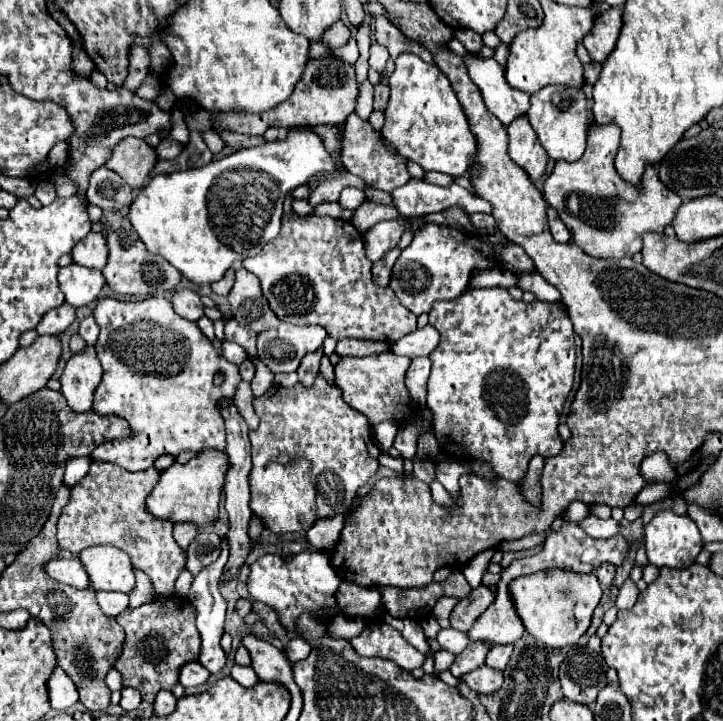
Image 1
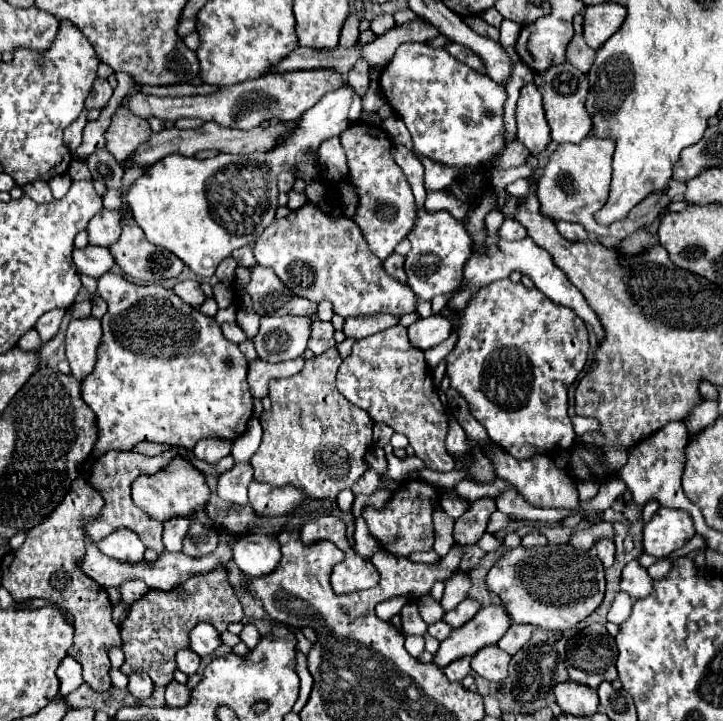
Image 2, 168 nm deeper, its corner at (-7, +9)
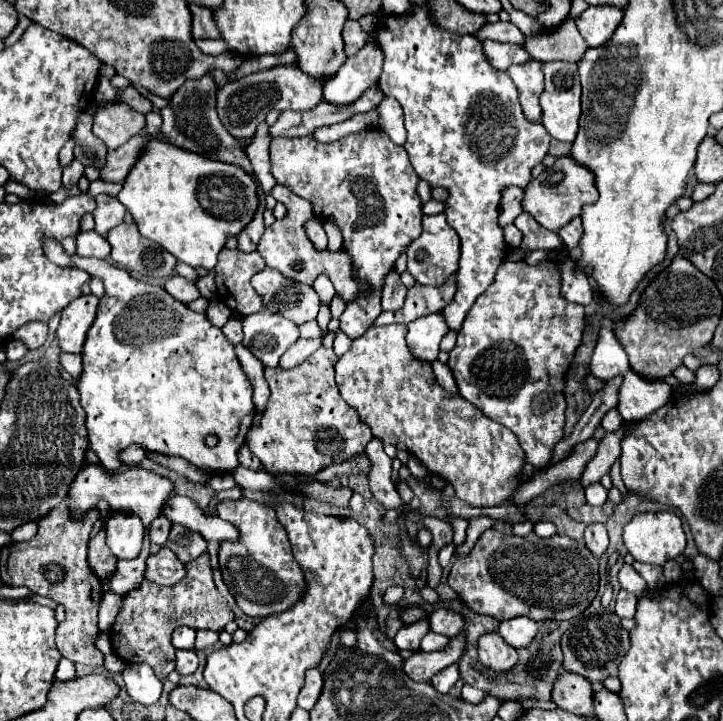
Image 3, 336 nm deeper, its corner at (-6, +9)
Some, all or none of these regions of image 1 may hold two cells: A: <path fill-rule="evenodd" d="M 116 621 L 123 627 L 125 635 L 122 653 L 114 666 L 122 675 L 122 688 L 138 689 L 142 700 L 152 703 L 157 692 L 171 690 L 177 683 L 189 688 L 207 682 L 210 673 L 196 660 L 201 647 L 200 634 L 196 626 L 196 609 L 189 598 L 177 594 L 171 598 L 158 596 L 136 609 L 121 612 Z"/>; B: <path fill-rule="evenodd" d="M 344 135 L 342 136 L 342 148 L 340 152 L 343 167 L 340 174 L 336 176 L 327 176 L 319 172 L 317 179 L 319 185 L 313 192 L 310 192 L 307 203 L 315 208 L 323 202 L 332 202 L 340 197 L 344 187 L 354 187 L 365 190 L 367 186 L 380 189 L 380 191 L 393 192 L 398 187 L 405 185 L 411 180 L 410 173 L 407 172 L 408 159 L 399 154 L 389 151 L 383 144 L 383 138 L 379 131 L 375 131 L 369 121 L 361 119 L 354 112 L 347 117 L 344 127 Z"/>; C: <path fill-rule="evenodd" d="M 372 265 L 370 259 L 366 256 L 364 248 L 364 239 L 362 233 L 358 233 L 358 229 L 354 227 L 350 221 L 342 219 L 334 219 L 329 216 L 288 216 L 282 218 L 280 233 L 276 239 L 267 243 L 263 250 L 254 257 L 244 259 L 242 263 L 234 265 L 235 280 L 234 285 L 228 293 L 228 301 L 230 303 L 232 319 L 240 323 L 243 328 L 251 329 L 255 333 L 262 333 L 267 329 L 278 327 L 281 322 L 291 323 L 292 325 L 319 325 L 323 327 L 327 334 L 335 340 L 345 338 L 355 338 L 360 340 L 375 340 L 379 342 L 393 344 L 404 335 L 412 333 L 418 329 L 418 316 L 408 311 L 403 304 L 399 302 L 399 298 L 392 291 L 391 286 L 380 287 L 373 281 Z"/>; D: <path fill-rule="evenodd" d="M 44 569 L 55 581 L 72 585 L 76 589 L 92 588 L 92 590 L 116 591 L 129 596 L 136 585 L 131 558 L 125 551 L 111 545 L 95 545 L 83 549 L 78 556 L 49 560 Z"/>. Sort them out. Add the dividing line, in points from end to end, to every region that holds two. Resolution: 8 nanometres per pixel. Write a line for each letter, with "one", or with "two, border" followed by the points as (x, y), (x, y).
A: two, border (196, 660), (186, 662), (178, 670), (178, 682)
B: two, border (343, 170), (346, 169), (358, 176), (366, 186)
C: two, border (241, 264), (258, 278), (263, 296), (270, 308), (282, 321)
D: two, border (77, 556), (80, 558), (83, 568), (88, 574), (91, 587)

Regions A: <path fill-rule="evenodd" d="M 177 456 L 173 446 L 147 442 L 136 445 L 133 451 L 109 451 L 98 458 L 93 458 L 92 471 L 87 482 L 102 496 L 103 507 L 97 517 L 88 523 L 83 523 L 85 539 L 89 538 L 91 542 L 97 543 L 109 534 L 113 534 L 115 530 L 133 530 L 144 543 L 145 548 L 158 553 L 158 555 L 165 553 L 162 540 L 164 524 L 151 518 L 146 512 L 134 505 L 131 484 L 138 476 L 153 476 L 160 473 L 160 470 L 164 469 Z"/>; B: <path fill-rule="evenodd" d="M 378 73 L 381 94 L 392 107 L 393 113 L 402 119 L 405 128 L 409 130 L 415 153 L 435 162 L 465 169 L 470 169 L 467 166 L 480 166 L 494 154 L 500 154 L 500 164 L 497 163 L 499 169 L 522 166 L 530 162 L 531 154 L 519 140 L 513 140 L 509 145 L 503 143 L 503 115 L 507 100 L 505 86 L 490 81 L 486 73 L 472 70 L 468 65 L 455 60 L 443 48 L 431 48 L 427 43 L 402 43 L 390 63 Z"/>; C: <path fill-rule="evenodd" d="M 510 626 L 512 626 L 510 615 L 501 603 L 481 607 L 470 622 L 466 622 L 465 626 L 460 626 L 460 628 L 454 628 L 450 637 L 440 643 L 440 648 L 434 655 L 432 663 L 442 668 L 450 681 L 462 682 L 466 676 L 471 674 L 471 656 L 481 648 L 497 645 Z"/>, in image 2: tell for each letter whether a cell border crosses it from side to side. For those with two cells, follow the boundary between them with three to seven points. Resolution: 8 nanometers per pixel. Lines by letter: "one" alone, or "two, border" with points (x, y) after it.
A: two, border (173, 448), (166, 449), (158, 455), (146, 455), (133, 451)
B: one
C: two, border (470, 656), (464, 655), (453, 659), (442, 668)

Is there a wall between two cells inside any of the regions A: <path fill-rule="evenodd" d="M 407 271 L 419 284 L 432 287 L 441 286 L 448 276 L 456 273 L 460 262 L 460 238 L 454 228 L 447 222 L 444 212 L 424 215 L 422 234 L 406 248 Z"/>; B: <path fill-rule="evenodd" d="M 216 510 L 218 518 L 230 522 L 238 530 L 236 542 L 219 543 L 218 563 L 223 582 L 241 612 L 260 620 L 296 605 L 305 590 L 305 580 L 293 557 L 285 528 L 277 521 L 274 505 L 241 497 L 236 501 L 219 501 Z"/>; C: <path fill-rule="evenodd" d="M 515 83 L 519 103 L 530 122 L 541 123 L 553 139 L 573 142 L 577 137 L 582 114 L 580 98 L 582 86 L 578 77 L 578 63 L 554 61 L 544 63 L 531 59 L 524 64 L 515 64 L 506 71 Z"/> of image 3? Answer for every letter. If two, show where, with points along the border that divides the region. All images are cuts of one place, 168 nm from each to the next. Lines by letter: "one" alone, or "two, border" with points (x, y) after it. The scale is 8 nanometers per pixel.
A: one
B: one
C: two, border (544, 63), (542, 68), (543, 88), (539, 97), (541, 109), (540, 122)

